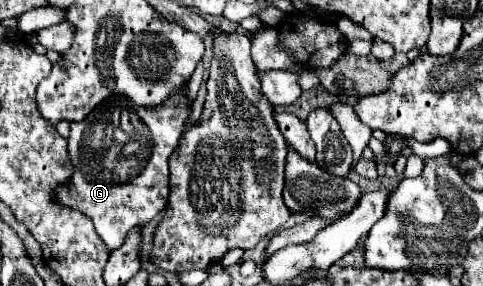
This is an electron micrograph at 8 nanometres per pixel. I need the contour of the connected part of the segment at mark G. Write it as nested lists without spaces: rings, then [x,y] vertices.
[[[185,89],[175,93],[165,105],[157,109],[141,109],[133,103],[101,103],[85,121],[71,123],[69,135],[69,157],[73,165],[73,175],[67,183],[55,187],[53,199],[57,205],[73,207],[85,213],[93,225],[101,241],[107,245],[109,251],[115,251],[123,245],[127,233],[135,227],[145,227],[153,221],[167,205],[169,195],[169,155],[179,143],[179,137],[185,129],[185,121],[189,117],[189,107],[185,103]]]

